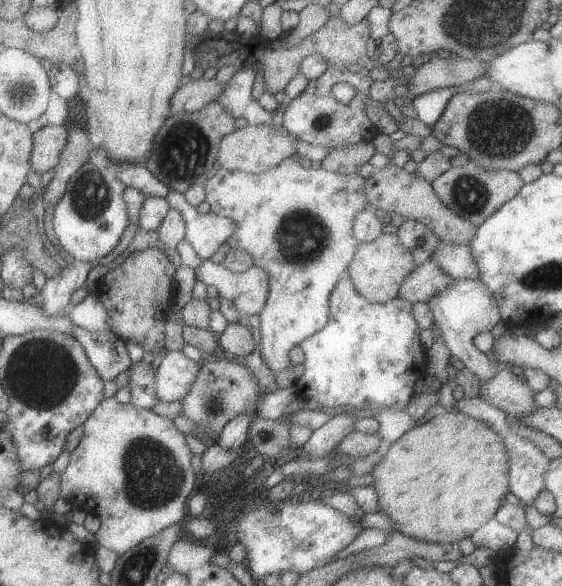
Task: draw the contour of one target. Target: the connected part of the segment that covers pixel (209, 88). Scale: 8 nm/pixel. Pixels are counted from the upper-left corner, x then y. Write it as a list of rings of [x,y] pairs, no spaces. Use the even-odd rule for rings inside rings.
[[[214,78],[192,79],[179,88],[168,99],[171,115],[198,111],[209,102],[215,101],[216,97],[224,91],[222,85],[218,85]]]

